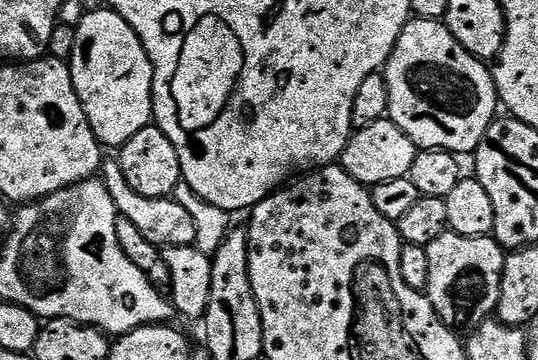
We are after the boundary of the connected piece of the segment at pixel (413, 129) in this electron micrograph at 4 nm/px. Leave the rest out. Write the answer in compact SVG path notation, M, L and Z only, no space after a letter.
M409 19L399 34L399 42L395 42L395 50L384 66L383 75L389 91L388 119L397 124L419 150L476 153L483 134L487 134L498 115L497 87L490 65L484 60L476 60L470 52L463 50L463 46L455 42L455 34L451 34L449 27L440 20Z

